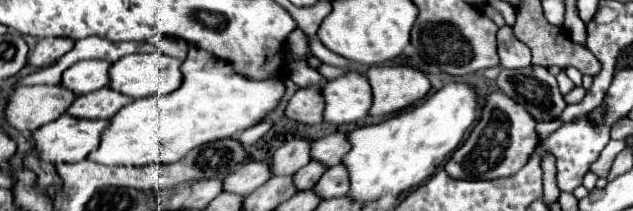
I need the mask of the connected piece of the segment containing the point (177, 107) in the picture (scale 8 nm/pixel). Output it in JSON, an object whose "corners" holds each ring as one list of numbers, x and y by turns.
{"corners":[[189,44,189,54,183,62,183,84,179,90,167,96,147,96,141,100,133,100,131,104,123,106,113,118,111,126,101,138,99,148,89,154,89,160,95,160,105,166,145,166,153,162,177,162,185,154,189,154,193,148,203,146,205,142,215,142,221,138,231,138,237,132,243,132,263,120,269,118,269,114,279,106,283,94,285,94,285,82,281,74,273,74,273,78,267,80,249,80,241,74,237,74,229,62]]}

